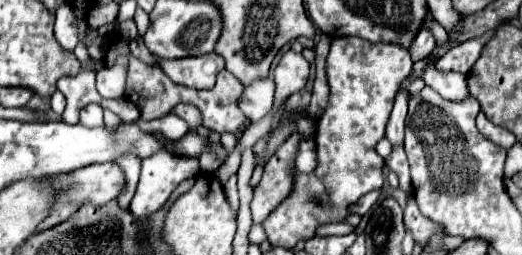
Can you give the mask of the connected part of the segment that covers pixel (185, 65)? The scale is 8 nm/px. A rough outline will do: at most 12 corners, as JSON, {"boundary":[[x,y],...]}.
{"boundary":[[213,51],[159,65],[175,83],[195,89],[213,87],[225,67]]}

